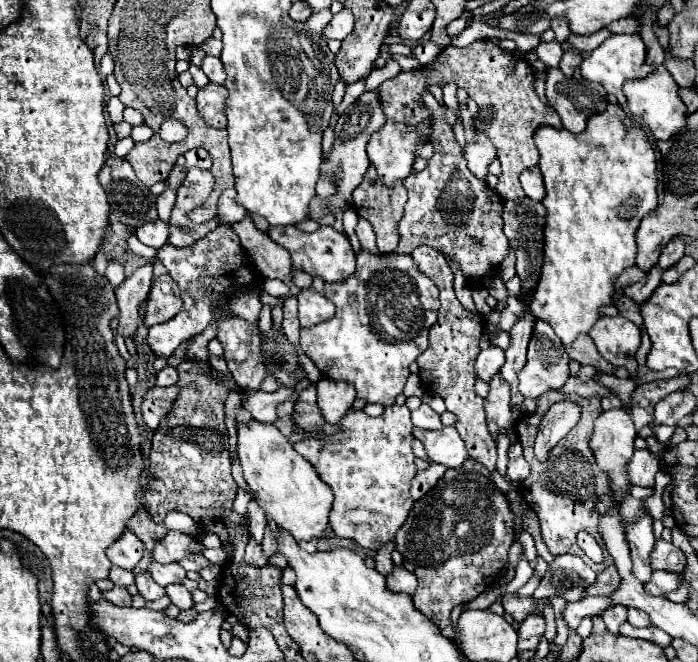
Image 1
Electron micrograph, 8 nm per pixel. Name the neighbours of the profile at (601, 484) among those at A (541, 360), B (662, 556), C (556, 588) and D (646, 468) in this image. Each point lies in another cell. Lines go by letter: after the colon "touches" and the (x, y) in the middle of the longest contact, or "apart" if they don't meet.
A: touches (547, 391)
B: apart
C: touches (581, 558)
D: apart

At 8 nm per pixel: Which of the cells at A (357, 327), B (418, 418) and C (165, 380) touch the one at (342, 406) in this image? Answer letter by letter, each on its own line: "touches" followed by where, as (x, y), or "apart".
A: touches (344, 381)
B: apart
C: apart

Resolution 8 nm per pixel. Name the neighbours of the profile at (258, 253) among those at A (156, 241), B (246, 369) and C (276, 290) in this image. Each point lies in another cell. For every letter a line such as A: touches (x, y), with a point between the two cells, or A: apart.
A: apart
B: touches (247, 251)
C: touches (280, 280)

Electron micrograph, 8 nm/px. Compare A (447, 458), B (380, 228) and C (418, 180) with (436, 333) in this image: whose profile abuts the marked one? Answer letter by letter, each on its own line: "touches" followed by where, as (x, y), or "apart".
A: touches (463, 440)
B: apart
C: touches (431, 248)

